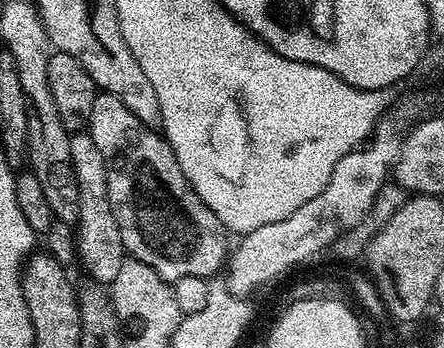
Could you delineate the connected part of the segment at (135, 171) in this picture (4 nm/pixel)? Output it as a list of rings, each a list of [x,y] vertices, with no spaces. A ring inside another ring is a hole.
[[[97,91],[94,98],[94,110],[90,114],[86,132],[94,138],[94,146],[98,146],[106,162],[108,201],[118,222],[119,233],[122,234],[125,253],[131,259],[146,262],[146,266],[153,268],[169,282],[186,278],[186,274],[215,277],[225,267],[230,252],[224,223],[216,217],[214,210],[210,210],[210,206],[206,206],[206,202],[202,202],[202,198],[198,198],[190,182],[186,182],[186,174],[182,174],[182,166],[178,166],[178,158],[174,158],[174,150],[170,150],[163,135],[134,118],[126,102],[102,91]]]

